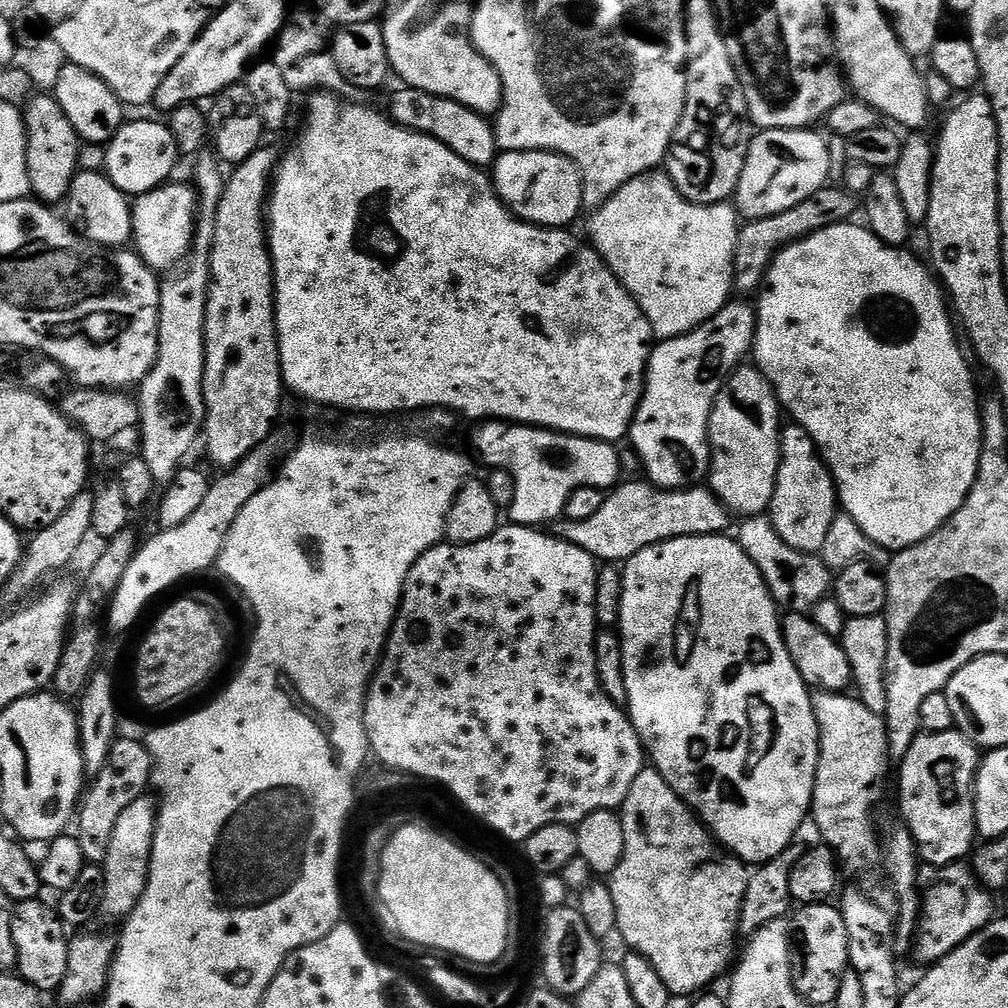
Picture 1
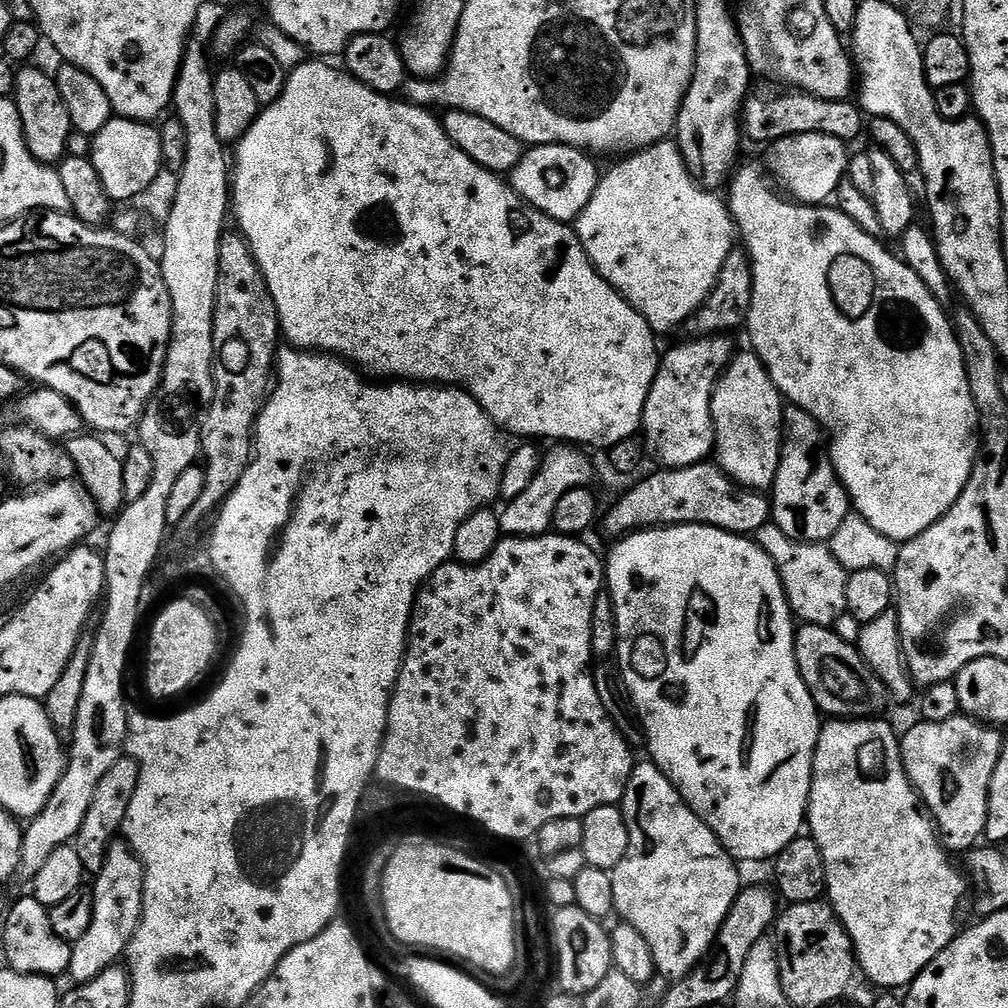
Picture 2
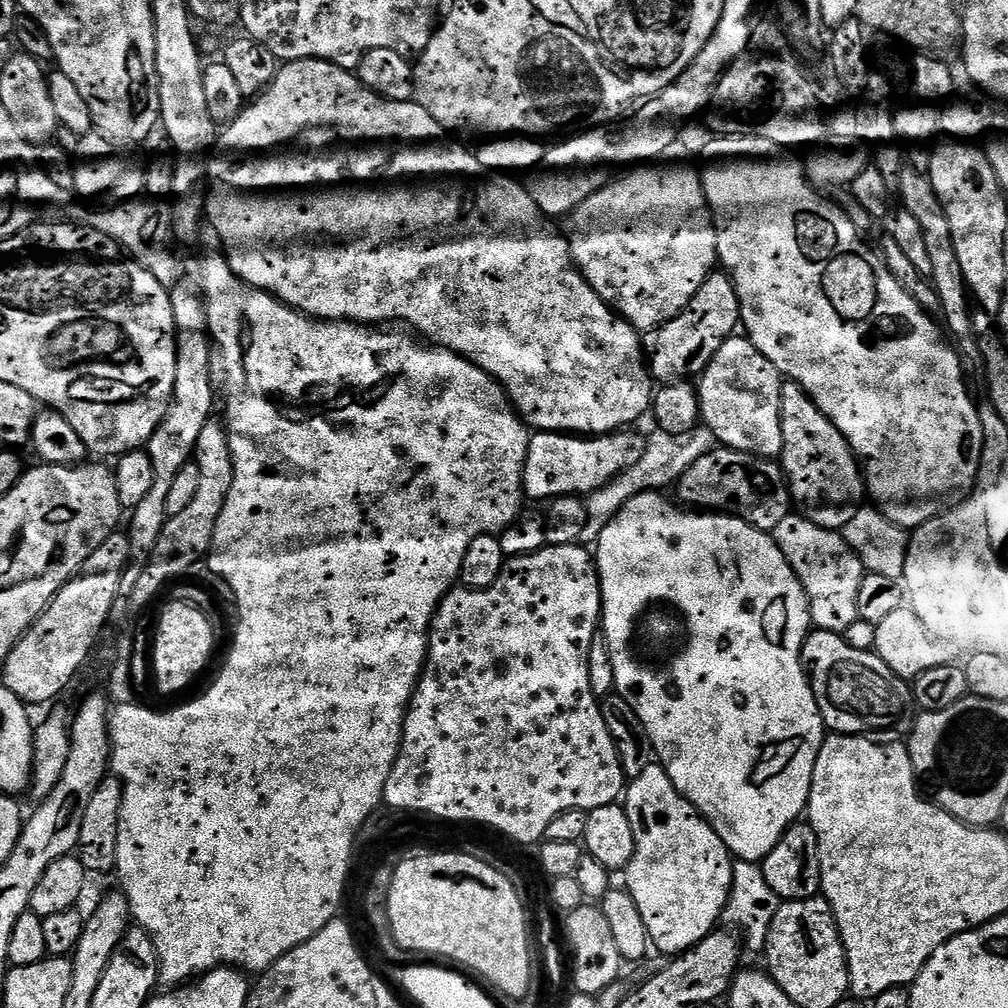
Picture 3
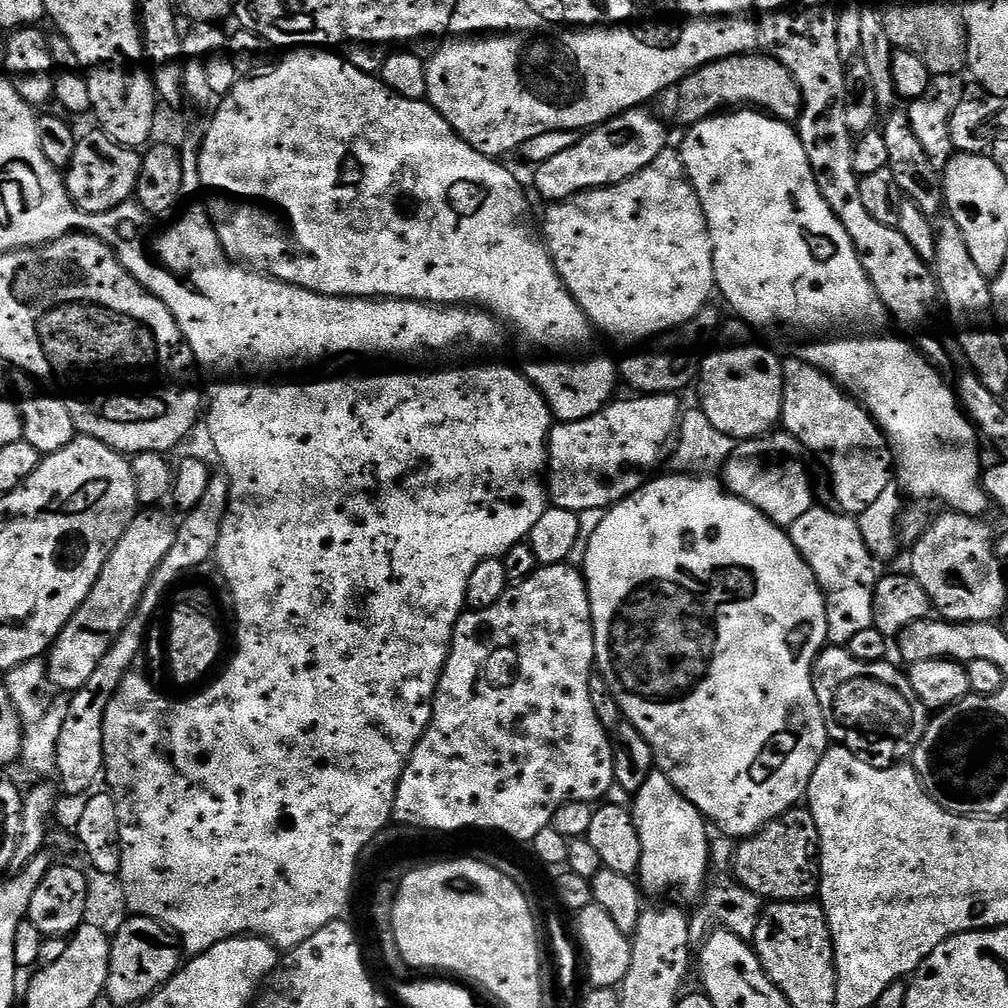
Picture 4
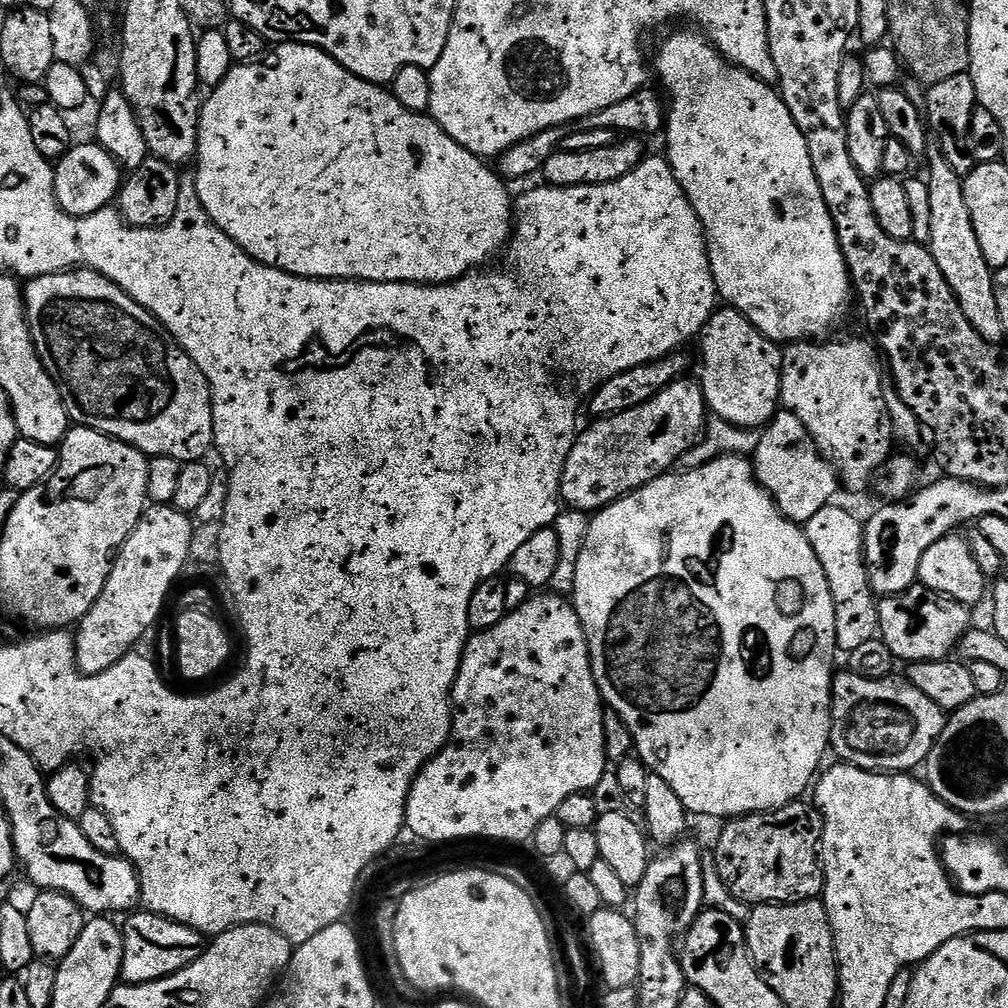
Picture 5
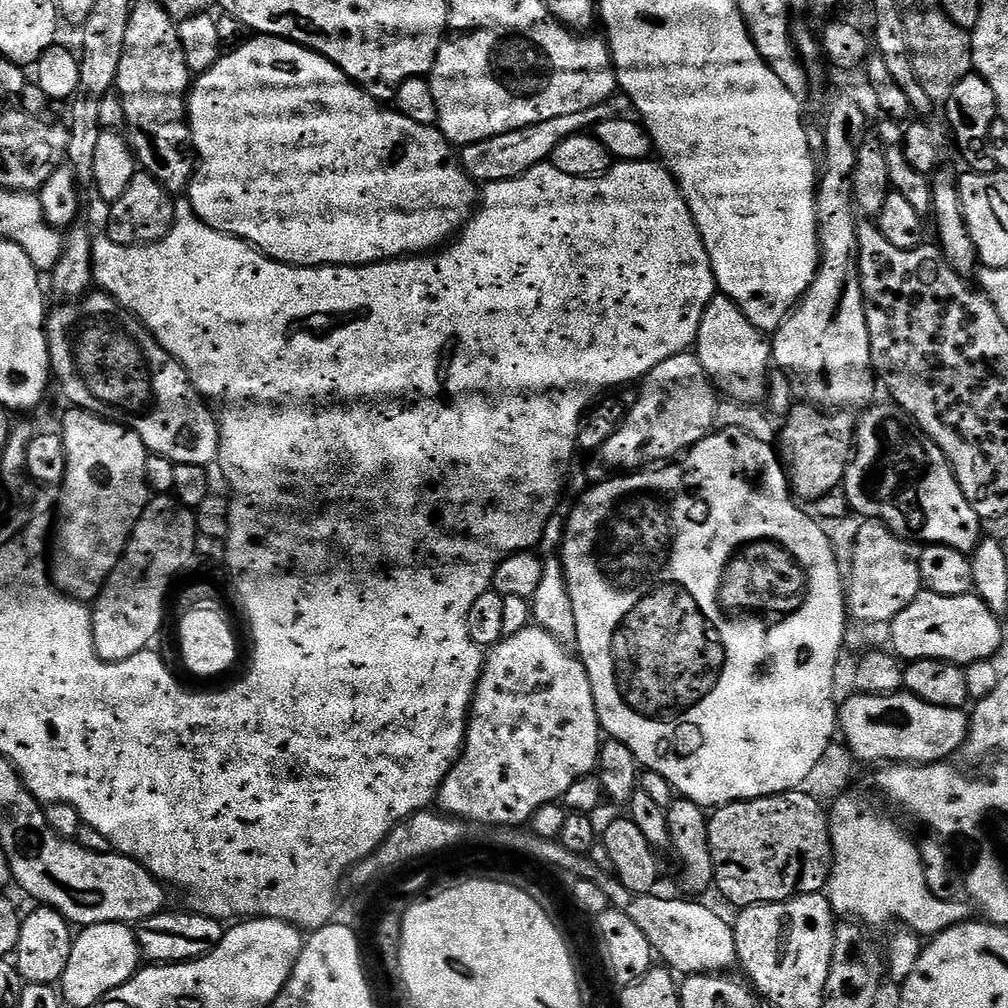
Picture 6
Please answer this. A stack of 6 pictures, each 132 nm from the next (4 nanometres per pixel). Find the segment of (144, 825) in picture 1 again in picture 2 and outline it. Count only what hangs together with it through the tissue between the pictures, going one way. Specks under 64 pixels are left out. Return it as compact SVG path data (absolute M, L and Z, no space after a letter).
M114 842L109 848L102 870L95 873L96 885L90 891L94 898L94 922L72 945L67 975L76 979L77 985L88 984L98 974L117 963L125 955L128 943L134 938L140 917L144 914L144 866L127 843Z

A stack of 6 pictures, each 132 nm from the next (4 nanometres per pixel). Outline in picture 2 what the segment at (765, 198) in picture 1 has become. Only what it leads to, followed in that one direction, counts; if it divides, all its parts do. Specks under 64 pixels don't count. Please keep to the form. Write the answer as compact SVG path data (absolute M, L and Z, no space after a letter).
M798 134L797 136L787 136L781 140L771 141L768 152L768 168L767 171L772 171L771 179L781 184L785 188L783 191L787 193L793 201L801 204L811 204L813 206L824 206L829 203L828 200L836 192L836 187L846 180L846 173L848 171L848 162L850 159L849 145L845 141L838 138L830 138L830 134Z

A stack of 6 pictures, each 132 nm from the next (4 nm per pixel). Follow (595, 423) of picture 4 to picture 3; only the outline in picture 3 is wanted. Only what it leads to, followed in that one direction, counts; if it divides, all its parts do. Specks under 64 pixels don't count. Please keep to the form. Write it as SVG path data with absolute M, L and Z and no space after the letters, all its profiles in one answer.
M636 430L609 432L607 436L581 436L563 432L536 432L529 439L528 453L524 463L524 495L529 501L544 500L551 502L558 496L578 496L587 498L600 487L608 483L624 471L630 470L641 458L646 445L645 437L640 437Z

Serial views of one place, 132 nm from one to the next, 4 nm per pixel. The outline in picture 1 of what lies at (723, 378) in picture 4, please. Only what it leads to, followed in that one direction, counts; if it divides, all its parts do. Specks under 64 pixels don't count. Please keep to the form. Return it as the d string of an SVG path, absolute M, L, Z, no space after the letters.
M741 366L728 377L724 388L716 396L712 413L708 419L708 442L712 445L712 462L706 477L707 487L728 507L729 513L737 517L763 516L771 509L774 498L776 475L780 465L780 434L782 431L782 405L776 398L776 391L760 369L755 366Z

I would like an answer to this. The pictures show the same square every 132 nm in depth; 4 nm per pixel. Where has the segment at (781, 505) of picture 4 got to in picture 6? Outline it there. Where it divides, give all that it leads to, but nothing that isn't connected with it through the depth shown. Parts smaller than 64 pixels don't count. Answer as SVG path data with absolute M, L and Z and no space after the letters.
M807 402L799 403L793 403L786 412L788 421L785 422L784 429L782 426L778 432L778 452L787 471L791 491L801 501L820 500L823 496L830 495L835 488L837 491L843 485L848 464L852 461L858 416L852 410L828 411Z

